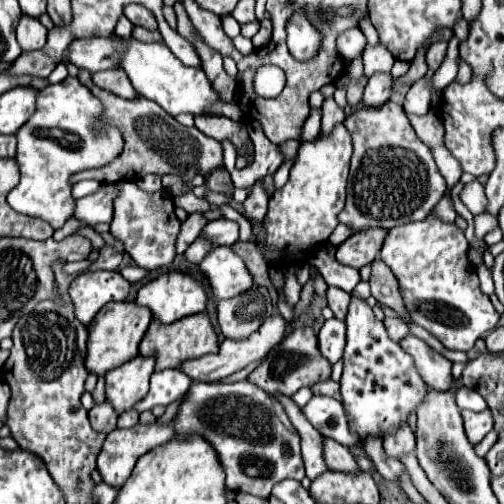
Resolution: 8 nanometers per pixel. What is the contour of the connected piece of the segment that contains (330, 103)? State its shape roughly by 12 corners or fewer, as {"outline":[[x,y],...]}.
{"outline":[[325,98],[321,130],[329,132],[333,124],[343,122],[345,110],[333,98]]}

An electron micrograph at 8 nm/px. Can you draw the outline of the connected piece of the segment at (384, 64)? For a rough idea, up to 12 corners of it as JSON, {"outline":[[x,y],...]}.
{"outline":[[381,42],[367,44],[363,60],[365,74],[389,72],[393,54]]}

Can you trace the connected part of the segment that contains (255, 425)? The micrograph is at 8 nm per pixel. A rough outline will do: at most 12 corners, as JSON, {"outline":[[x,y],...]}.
{"outline":[[247,378],[193,382],[177,436],[213,444],[227,488],[305,478],[283,406]]}

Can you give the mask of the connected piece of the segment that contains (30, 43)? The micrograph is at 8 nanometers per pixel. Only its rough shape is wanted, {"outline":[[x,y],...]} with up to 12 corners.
{"outline":[[21,16],[17,42],[23,52],[41,50],[47,28],[31,16]]}

